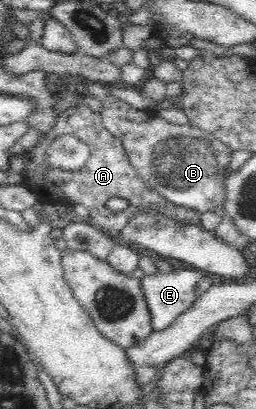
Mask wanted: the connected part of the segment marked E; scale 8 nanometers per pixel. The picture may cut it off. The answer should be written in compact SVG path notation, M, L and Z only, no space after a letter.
M174 268L166 273L144 275L141 289L154 331L168 328L183 312L198 300L198 282L201 271Z

